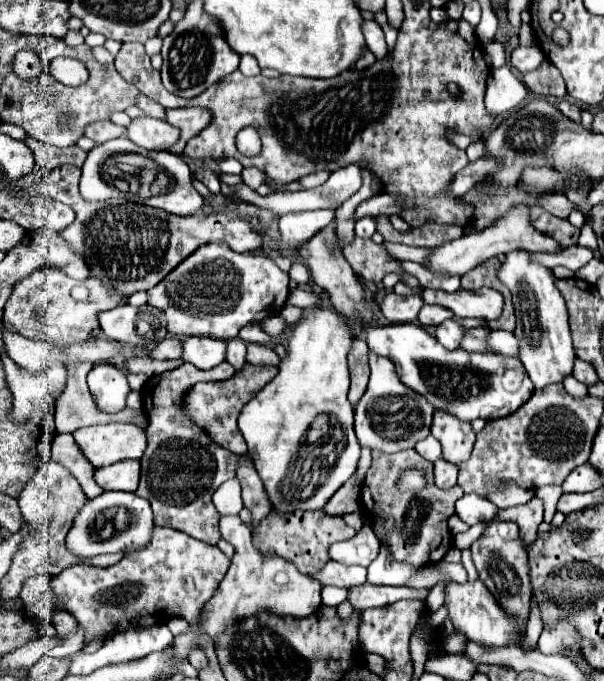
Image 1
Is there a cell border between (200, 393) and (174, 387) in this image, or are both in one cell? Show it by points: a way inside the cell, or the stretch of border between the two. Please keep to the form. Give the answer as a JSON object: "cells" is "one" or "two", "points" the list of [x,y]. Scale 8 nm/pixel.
{"cells":"two","points":[[235,374],[228,380],[195,384],[190,390],[187,390],[187,393],[182,395],[180,407],[184,415],[191,422],[203,428],[206,433]]}

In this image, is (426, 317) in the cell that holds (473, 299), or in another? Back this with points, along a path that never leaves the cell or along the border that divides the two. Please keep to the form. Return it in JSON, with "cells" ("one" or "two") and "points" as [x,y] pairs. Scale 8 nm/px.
{"cells":"two","points":[[424,304],[443,306],[443,308],[448,308],[449,310],[451,310],[451,312],[453,312],[454,315]]}

